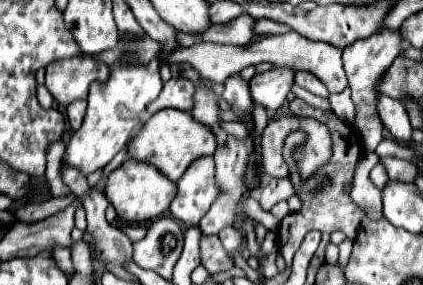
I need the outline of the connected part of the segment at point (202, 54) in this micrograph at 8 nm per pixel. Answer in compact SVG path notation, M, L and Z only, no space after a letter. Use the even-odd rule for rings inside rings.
M293 30L279 36L261 36L249 46L227 46L227 44L211 44L211 42L199 42L189 48L179 46L175 48L175 52L171 52L171 60L167 60L167 64L179 64L179 62L191 64L195 70L199 70L203 78L211 78L213 82L225 82L229 76L239 74L247 66L255 66L259 62L271 62L271 64L281 64L287 68L307 70L315 74L331 94L343 92L347 86L347 76L341 62L341 48L335 48L327 42L307 40L305 36L299 36Z

